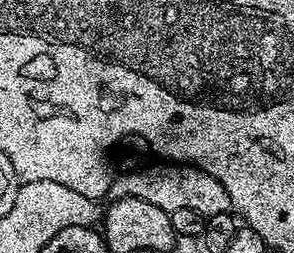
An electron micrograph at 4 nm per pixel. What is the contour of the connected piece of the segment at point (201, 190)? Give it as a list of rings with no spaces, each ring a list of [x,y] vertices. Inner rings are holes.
[[[163,162],[161,166],[149,164],[139,170],[128,170],[118,173],[110,184],[107,198],[135,198],[146,200],[167,213],[178,209],[193,208],[201,215],[221,215],[232,211],[231,200],[225,186],[215,176],[210,176],[198,166]]]

